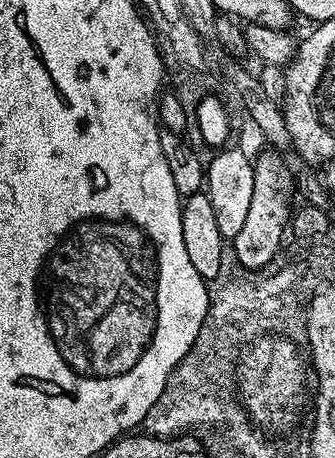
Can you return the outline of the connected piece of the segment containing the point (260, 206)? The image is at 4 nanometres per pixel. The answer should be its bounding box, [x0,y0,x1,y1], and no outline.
[233,153,293,272]

